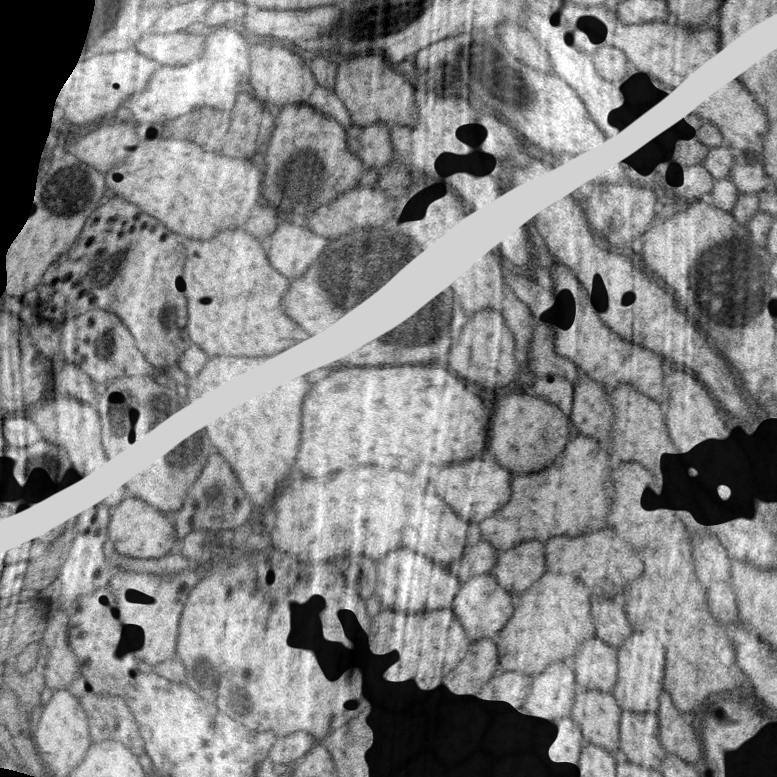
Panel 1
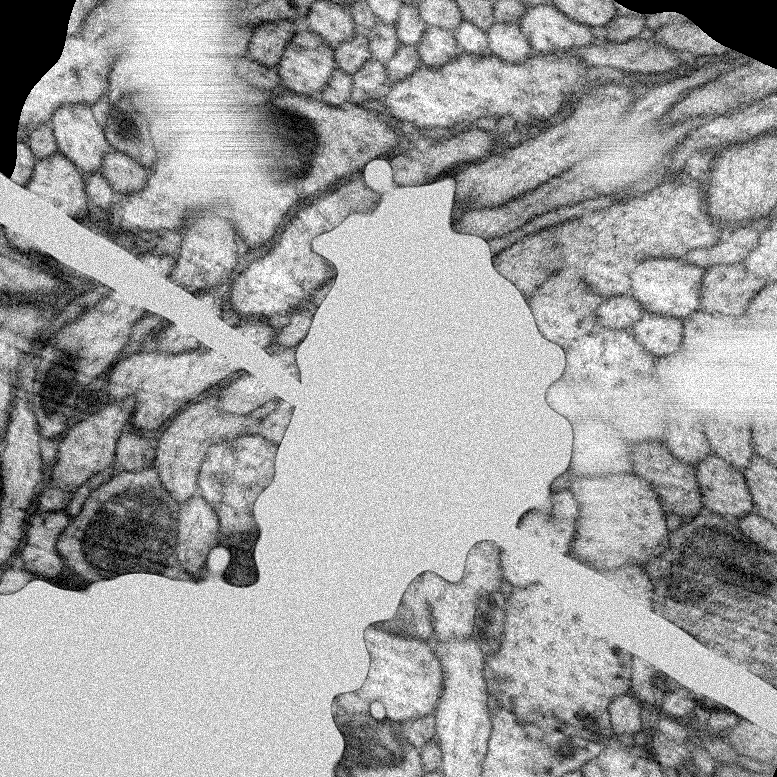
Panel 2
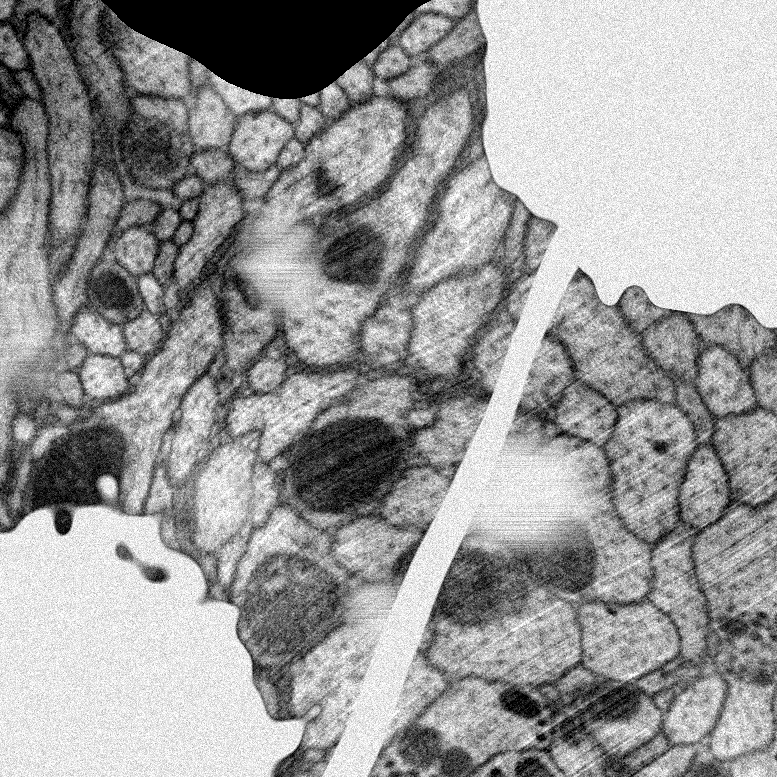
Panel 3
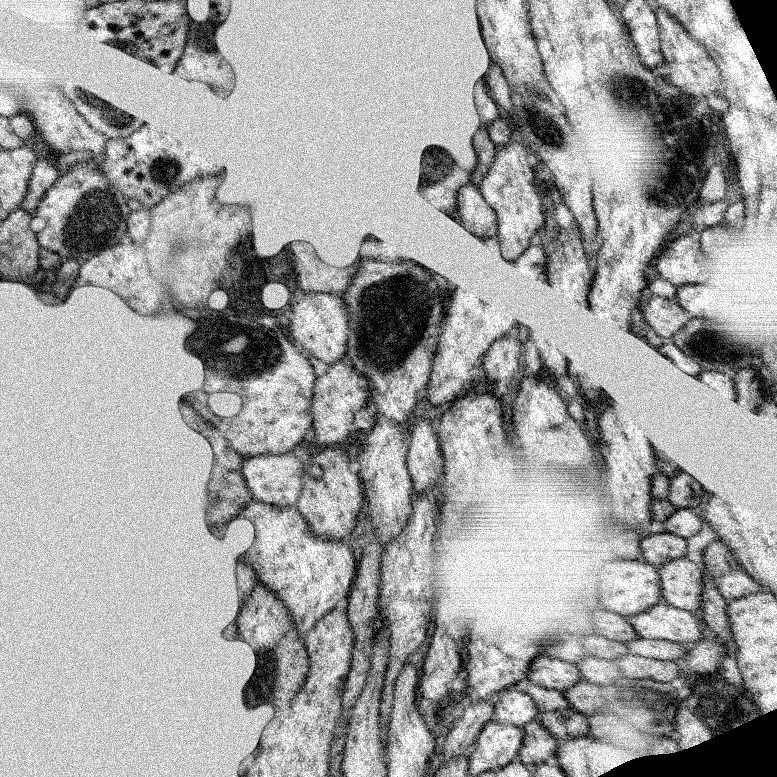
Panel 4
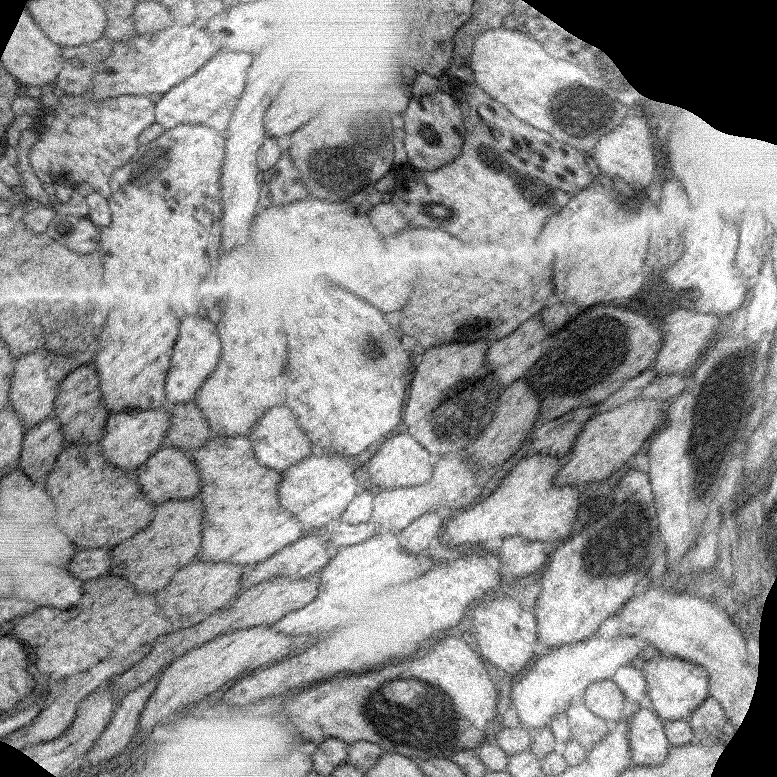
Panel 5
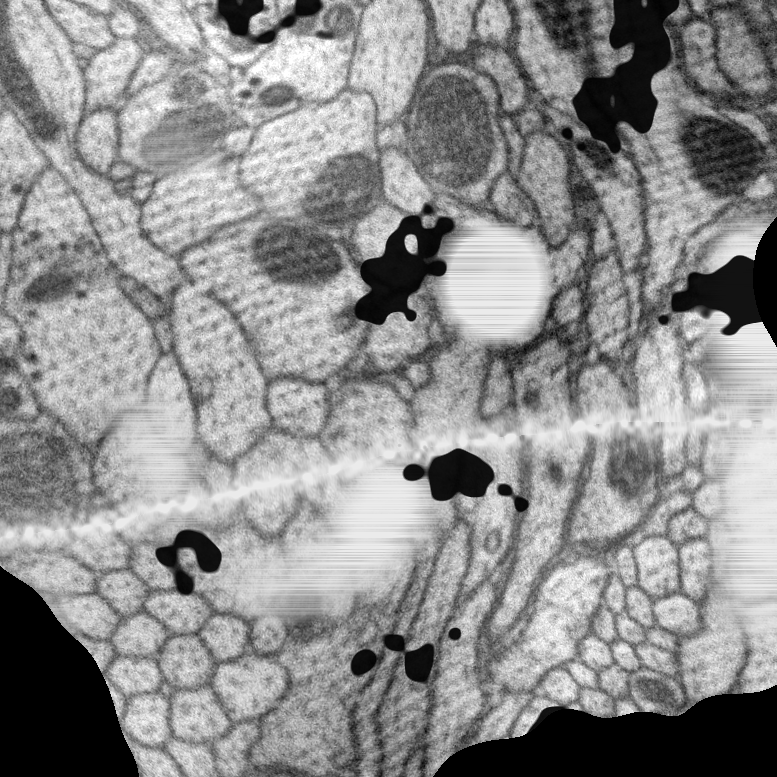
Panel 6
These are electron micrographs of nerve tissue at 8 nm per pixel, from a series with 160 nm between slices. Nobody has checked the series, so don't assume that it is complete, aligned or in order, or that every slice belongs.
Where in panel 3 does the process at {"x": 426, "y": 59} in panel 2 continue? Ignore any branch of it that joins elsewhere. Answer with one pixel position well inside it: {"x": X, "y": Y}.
{"x": 353, "y": 75}

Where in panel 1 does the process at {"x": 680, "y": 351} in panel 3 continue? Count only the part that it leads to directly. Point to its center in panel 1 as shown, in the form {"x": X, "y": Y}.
{"x": 518, "y": 567}

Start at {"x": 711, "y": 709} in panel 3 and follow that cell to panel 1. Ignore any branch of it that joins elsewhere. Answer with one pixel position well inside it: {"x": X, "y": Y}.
{"x": 134, "y": 530}

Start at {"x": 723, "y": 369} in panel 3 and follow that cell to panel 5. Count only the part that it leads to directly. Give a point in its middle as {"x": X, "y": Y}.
{"x": 132, "y": 438}

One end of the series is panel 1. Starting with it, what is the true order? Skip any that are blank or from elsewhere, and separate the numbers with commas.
1, 5, 2, 6, 4, 3

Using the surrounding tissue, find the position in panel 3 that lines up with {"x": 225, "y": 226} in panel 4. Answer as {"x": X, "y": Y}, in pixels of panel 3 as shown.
{"x": 476, "y": 642}

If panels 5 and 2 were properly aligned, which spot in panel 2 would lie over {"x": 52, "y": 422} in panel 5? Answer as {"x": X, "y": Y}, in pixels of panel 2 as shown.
{"x": 677, "y": 463}

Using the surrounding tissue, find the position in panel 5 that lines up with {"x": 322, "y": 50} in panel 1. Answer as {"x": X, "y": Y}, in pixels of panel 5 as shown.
{"x": 710, "y": 381}

